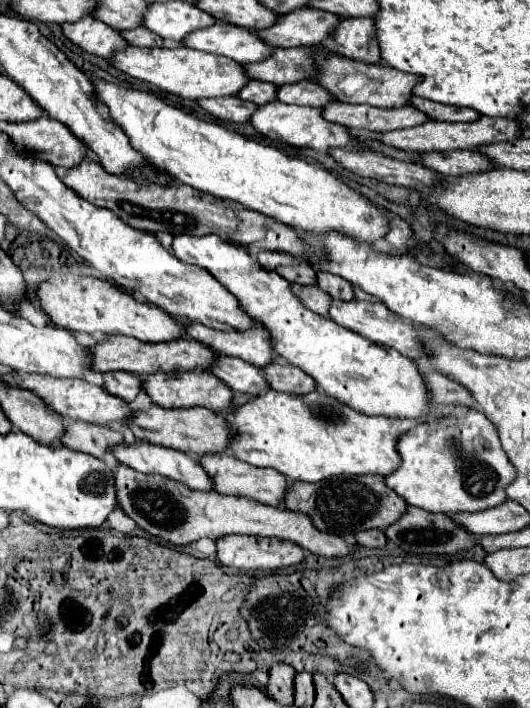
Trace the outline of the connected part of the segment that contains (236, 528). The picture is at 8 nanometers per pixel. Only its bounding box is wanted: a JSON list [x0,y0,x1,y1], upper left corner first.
[116,465,356,557]

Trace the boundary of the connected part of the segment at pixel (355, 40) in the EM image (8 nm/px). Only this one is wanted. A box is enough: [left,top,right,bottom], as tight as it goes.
[332,17,380,63]

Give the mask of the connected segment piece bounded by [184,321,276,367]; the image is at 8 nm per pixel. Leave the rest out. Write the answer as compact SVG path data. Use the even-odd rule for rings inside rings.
M186 321L184 329L190 339L196 339L218 353L240 357L256 367L266 367L276 359L268 331L258 325L246 331L216 331L198 321Z

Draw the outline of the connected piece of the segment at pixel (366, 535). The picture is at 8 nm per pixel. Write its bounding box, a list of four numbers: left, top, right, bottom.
[354,529,386,547]

